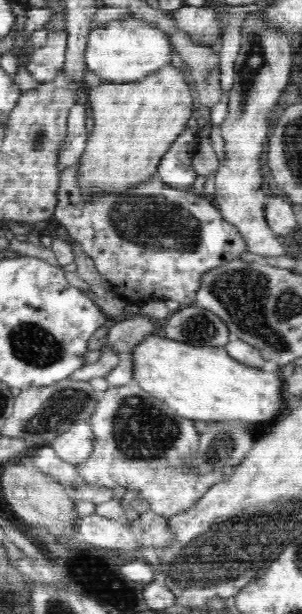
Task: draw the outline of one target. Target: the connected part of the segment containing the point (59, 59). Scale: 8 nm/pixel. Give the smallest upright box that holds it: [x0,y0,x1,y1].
[24,28,68,82]

